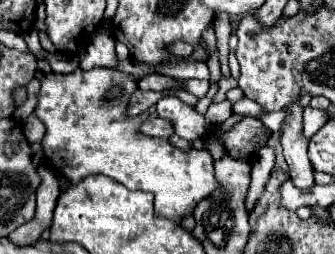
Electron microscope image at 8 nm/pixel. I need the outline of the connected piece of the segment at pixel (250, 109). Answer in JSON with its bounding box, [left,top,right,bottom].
[234,97,262,115]

